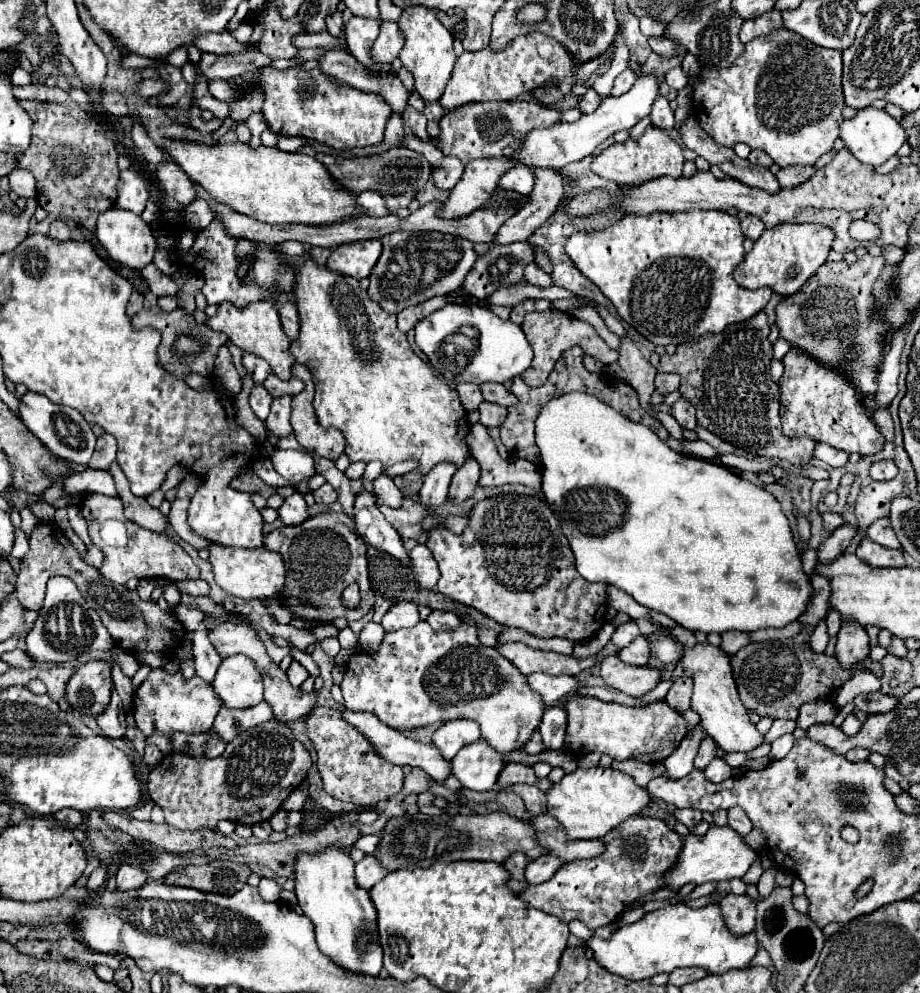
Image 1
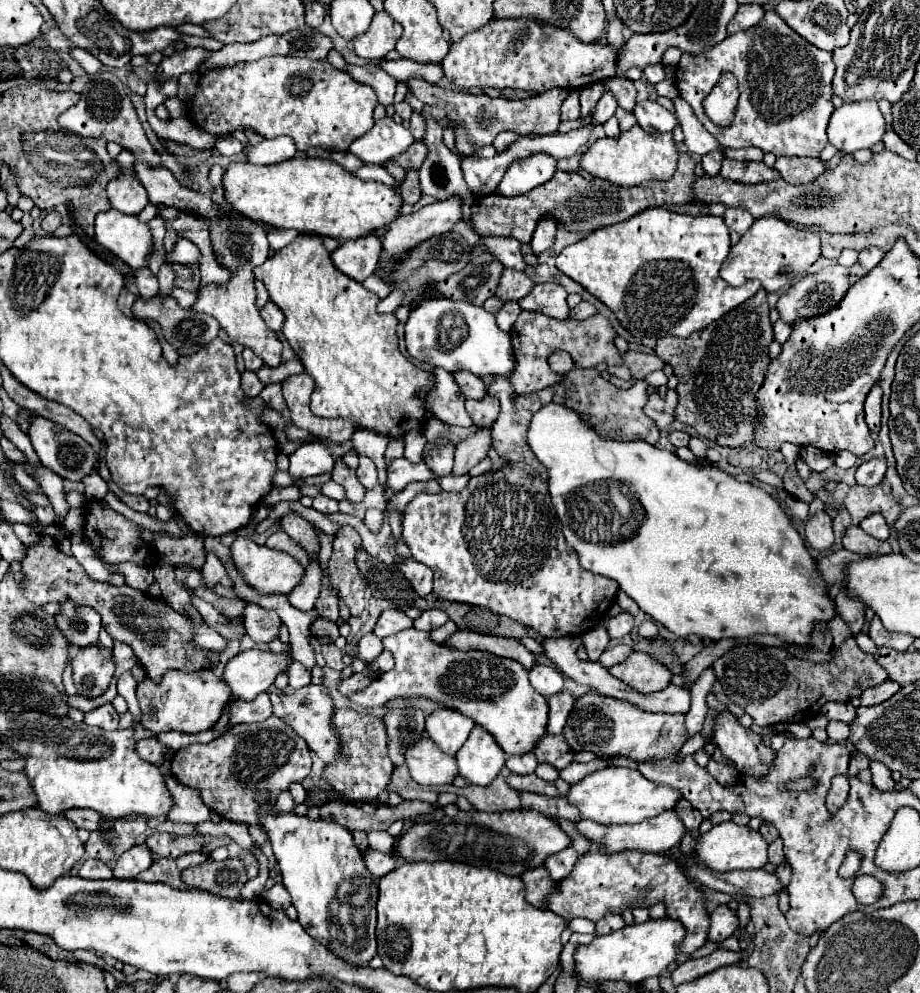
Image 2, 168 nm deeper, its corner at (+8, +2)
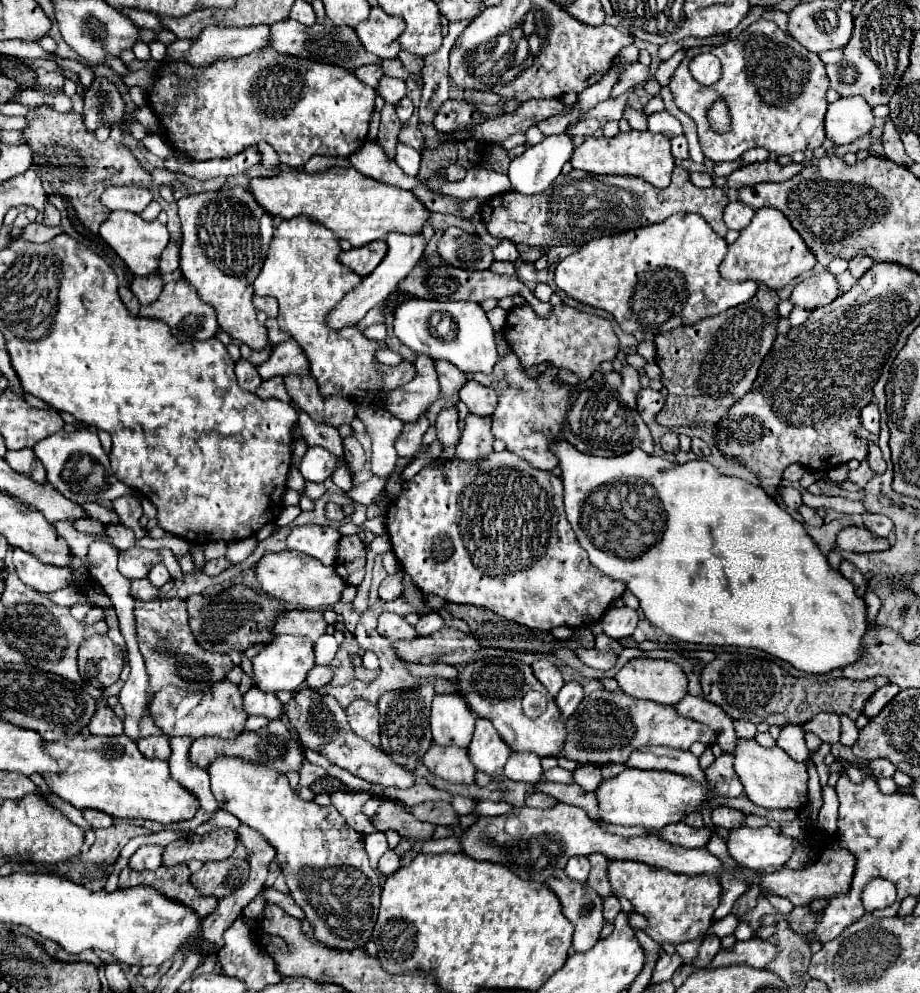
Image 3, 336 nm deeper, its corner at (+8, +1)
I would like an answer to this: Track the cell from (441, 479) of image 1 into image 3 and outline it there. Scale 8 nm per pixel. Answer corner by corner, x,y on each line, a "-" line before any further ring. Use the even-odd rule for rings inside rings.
450,404
446,410
440,412
436,420
436,436
438,442
442,444
444,454
450,452
458,442
460,442
460,430
458,430
458,412

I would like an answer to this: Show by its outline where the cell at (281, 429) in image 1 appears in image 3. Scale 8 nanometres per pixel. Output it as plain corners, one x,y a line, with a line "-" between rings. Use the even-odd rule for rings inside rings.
270,378
270,380
264,380
262,386
256,390
256,396
268,400
268,398
276,398
276,400
282,400
282,402
290,402
290,396
288,392
284,390
284,378

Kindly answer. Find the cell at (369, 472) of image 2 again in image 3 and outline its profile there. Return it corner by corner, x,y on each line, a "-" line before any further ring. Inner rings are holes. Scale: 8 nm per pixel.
350,436
350,438
344,440
344,458
346,458
346,462
348,462
348,466
350,466
350,470
352,470
354,474
360,472
362,466
366,464
364,450
362,450
360,442
358,442
354,436

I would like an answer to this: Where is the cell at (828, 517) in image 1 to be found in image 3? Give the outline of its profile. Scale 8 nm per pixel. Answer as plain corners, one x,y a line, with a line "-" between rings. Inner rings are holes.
800,506
800,514
802,514
804,522
810,524
810,526
822,526
822,524
824,524
824,520
816,514
816,510
812,510
812,508
808,508
808,506

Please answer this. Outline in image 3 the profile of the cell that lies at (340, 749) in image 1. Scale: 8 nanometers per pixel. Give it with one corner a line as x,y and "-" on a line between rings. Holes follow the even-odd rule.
354,700
346,708
346,716
350,728
356,736
364,738
372,746
380,746
380,722
378,722
378,708
366,700

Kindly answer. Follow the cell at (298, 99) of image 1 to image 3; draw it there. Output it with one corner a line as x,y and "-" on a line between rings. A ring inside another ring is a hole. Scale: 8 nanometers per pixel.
258,50
242,58
204,68
192,68
182,62
164,62
156,74
156,84
148,98
154,114
166,128
168,144
198,162
228,158
248,146
254,146
258,140
266,140
286,166
302,166
314,154
350,156
360,150
368,136
374,100
376,88
366,86
352,72
330,64
274,54
274,50

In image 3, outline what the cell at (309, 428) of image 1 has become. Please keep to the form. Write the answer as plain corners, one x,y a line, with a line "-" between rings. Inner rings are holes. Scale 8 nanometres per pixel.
310,374
284,376
284,384
294,406
316,422
340,428
342,424
352,424
356,418
356,408
350,398
322,398
318,394
318,384

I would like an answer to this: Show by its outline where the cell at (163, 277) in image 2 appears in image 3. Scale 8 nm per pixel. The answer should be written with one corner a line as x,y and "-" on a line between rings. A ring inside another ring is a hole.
170,242
170,244
166,246
166,250
162,252
158,272
162,272
162,274
174,272
174,270
178,268
178,260
180,260
180,248
178,248
174,242

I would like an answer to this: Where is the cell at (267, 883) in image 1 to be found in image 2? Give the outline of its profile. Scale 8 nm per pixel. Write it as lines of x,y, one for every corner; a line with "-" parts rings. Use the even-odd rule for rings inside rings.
276,883
270,891
266,891
266,897
264,901
274,907
274,909
282,909
286,911
290,907
290,893
286,891
286,887
282,883

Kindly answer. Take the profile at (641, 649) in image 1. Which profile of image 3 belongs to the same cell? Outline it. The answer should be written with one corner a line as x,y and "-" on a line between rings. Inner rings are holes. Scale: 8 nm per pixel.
576,650
578,658
594,668
594,670
612,670
616,664
618,664
618,654
612,654
612,652
596,652
596,650

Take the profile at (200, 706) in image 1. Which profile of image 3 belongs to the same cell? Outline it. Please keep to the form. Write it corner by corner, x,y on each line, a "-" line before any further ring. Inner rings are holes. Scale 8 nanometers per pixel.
220,680
202,694
184,694
174,686
166,686
154,694
148,712
154,718
154,724
166,736
190,736
194,740
202,736
234,738
238,732
242,732
244,720
248,718
242,708
242,694
238,692
238,686
230,680

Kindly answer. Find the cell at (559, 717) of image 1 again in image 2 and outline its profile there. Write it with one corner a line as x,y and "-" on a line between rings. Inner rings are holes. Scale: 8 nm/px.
562,691
562,693
556,693
548,699
548,705
550,705
550,721
548,721
548,733
562,733
564,729
564,723
568,719
568,713
574,705
574,697
572,693
568,691

